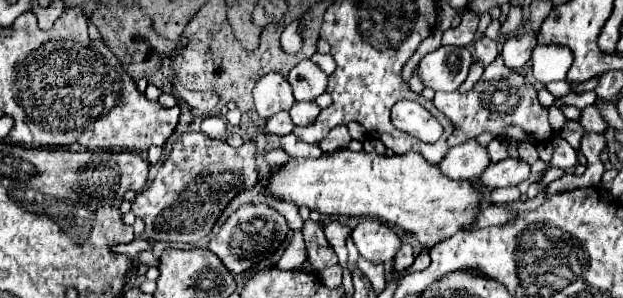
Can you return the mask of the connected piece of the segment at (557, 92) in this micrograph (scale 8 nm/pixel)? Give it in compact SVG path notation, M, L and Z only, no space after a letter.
M565 80L551 82L545 85L545 87L555 96L555 98L560 98L572 92L570 85L568 85Z

